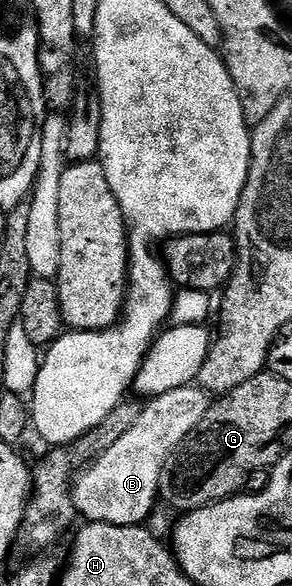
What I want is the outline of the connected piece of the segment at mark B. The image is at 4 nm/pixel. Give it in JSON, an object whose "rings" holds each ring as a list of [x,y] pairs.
{"rings":[[[196,384],[184,385],[152,398],[142,408],[139,419],[135,419],[135,425],[127,431],[127,435],[122,435],[116,443],[111,443],[103,455],[99,455],[96,461],[76,474],[73,482],[73,506],[77,508],[78,514],[85,517],[86,522],[98,521],[112,525],[140,525],[148,522],[155,509],[153,504],[158,504],[159,501],[159,479],[163,463],[171,451],[179,447],[181,440],[201,422],[203,415],[207,415],[210,404],[210,394]]]}

